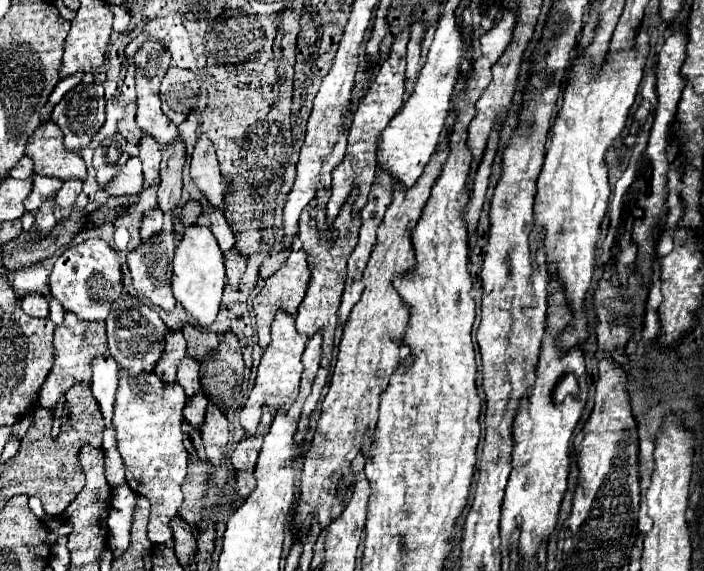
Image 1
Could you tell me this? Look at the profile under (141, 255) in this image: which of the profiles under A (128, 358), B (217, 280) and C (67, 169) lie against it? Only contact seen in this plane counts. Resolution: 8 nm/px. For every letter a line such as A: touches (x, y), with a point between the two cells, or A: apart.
A: touches (146, 303)
B: touches (171, 274)
C: apart

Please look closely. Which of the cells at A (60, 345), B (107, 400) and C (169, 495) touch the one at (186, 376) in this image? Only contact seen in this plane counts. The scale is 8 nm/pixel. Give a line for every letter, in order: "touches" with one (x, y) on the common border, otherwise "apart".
A: apart
B: apart
C: touches (181, 388)

